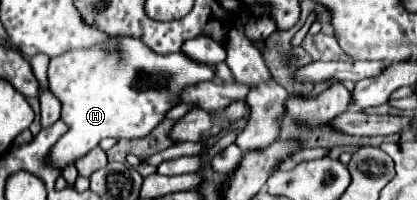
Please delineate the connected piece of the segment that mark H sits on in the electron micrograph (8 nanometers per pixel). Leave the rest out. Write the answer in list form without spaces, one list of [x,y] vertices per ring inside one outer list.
[[[128,36],[50,58],[48,82],[62,102],[62,120],[68,124],[68,132],[50,148],[48,166],[64,170],[104,138],[134,140],[148,136],[166,118],[166,112],[178,106],[184,88],[214,78],[214,66],[210,64],[196,62],[184,52],[160,56],[142,40]]]

